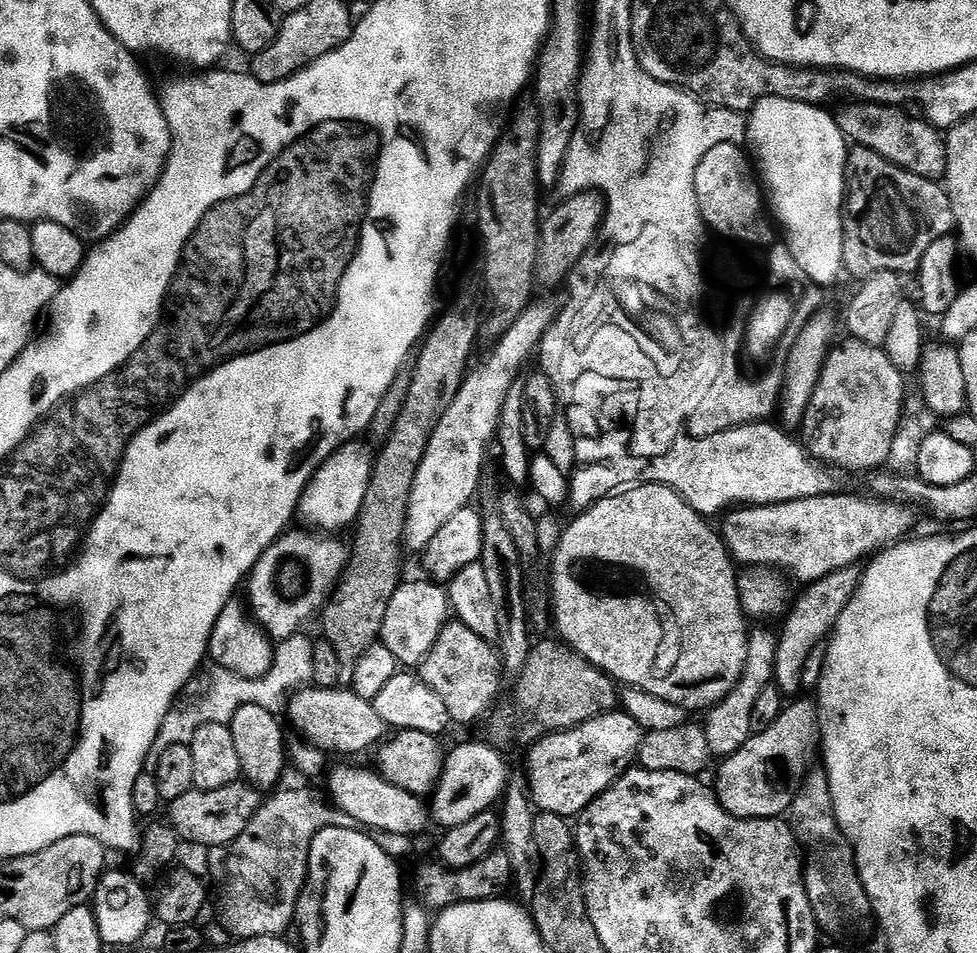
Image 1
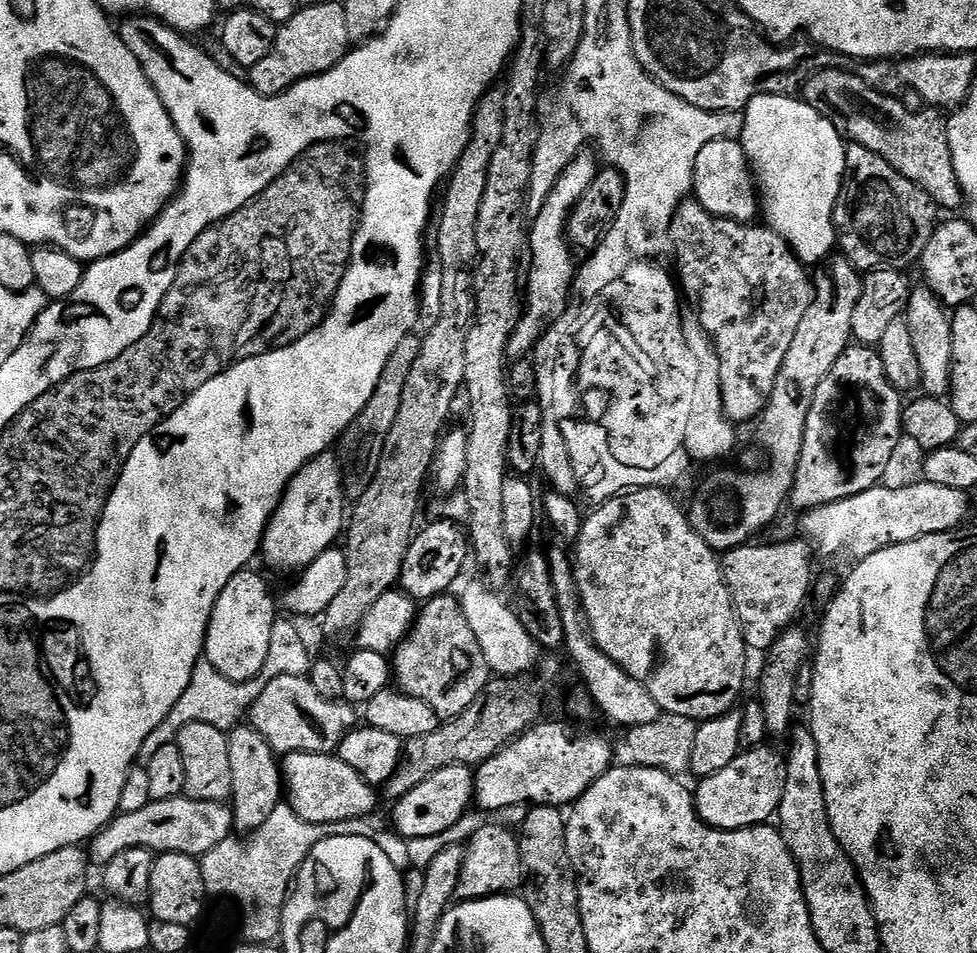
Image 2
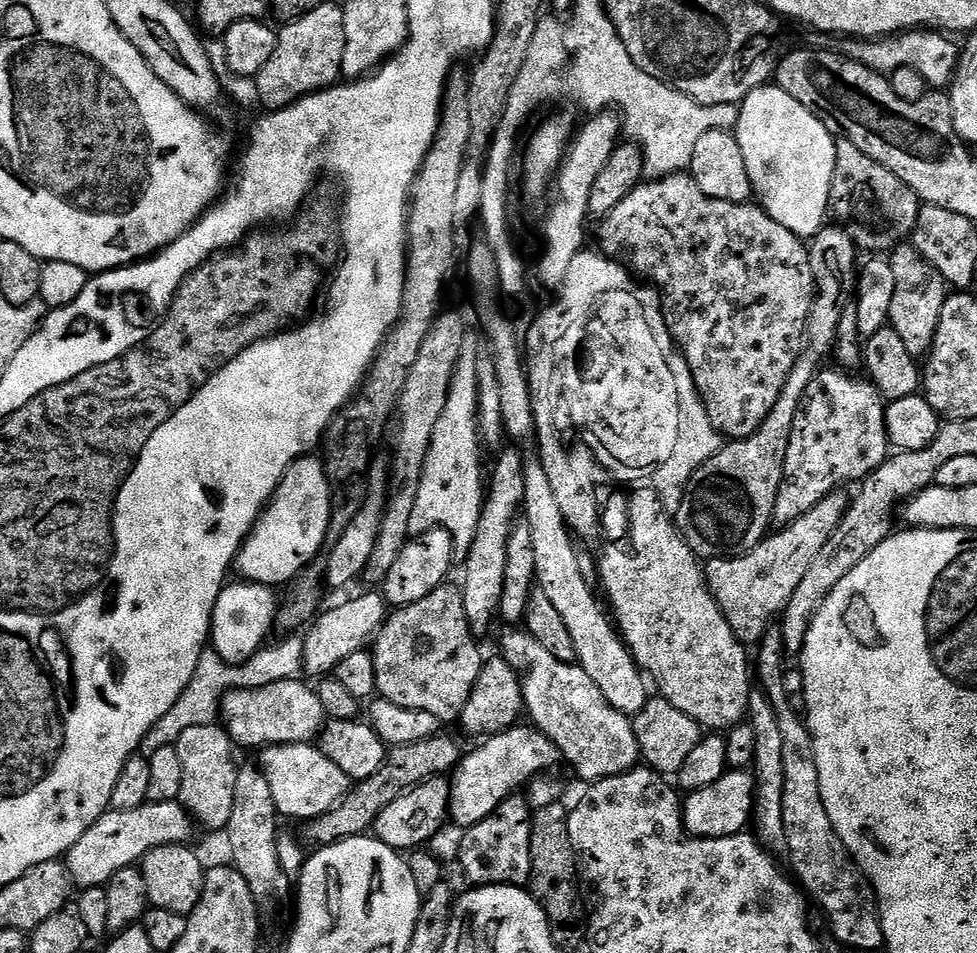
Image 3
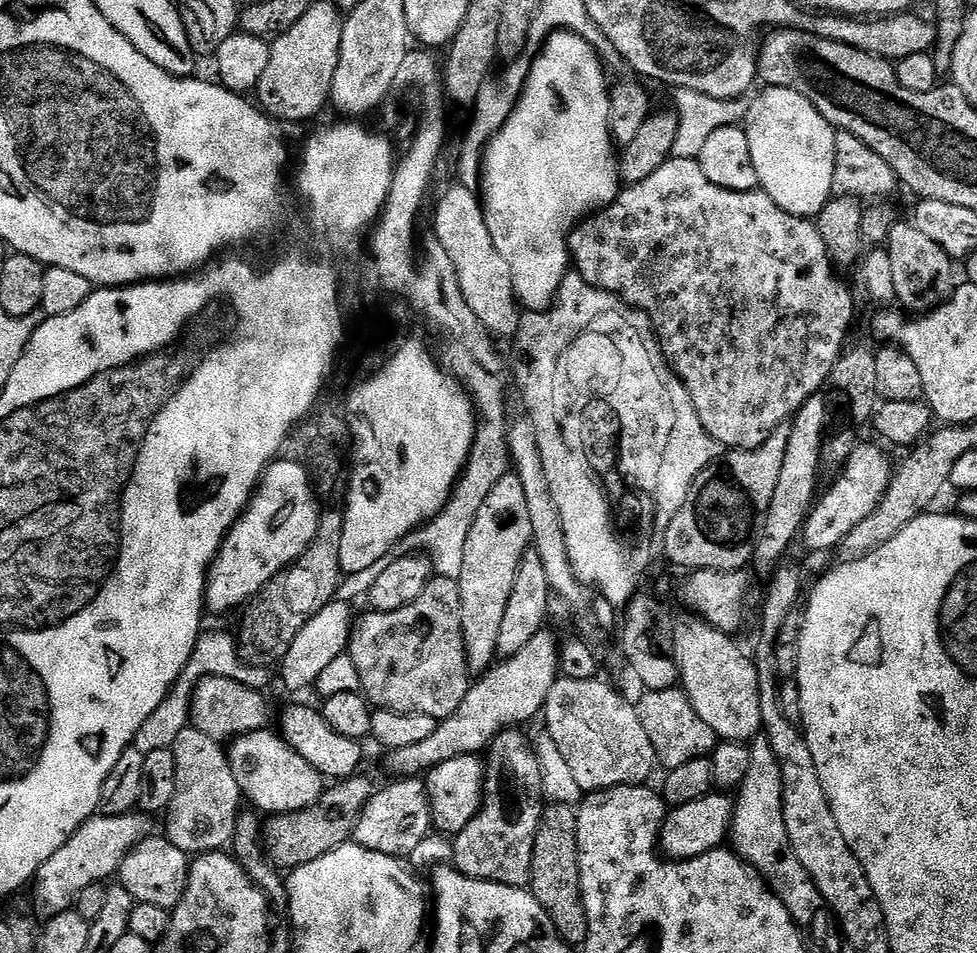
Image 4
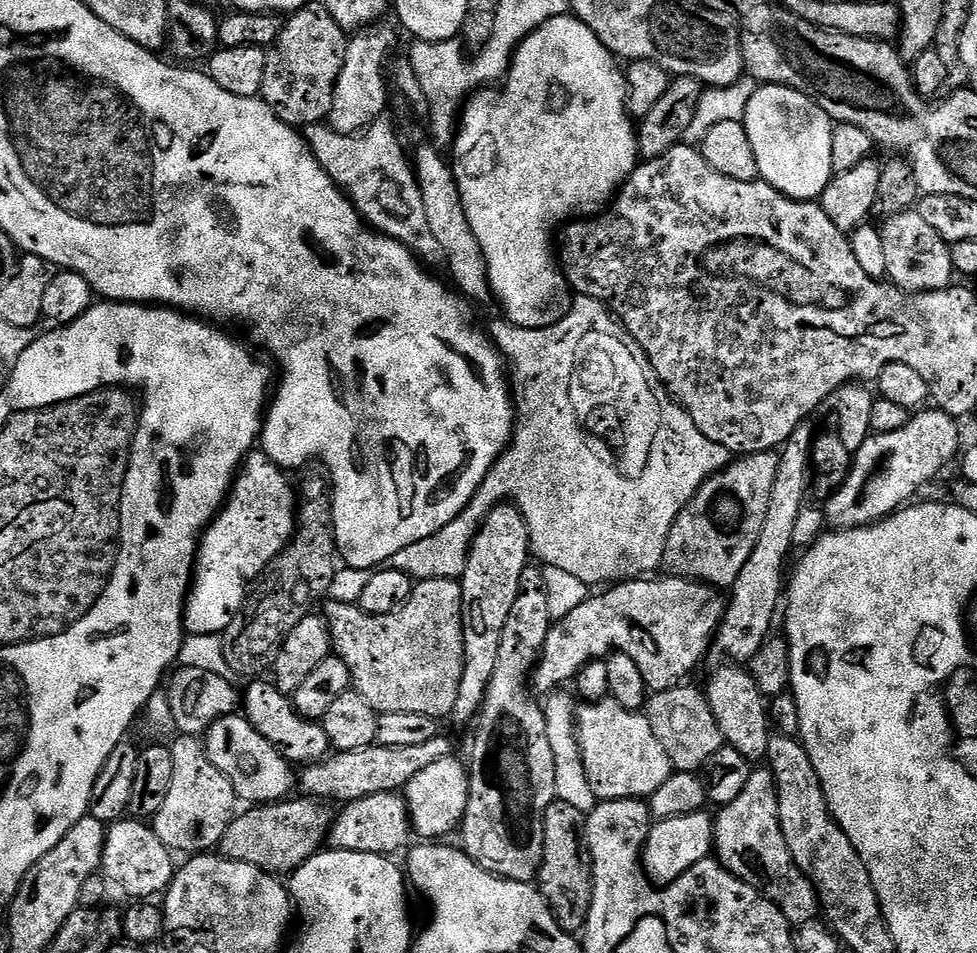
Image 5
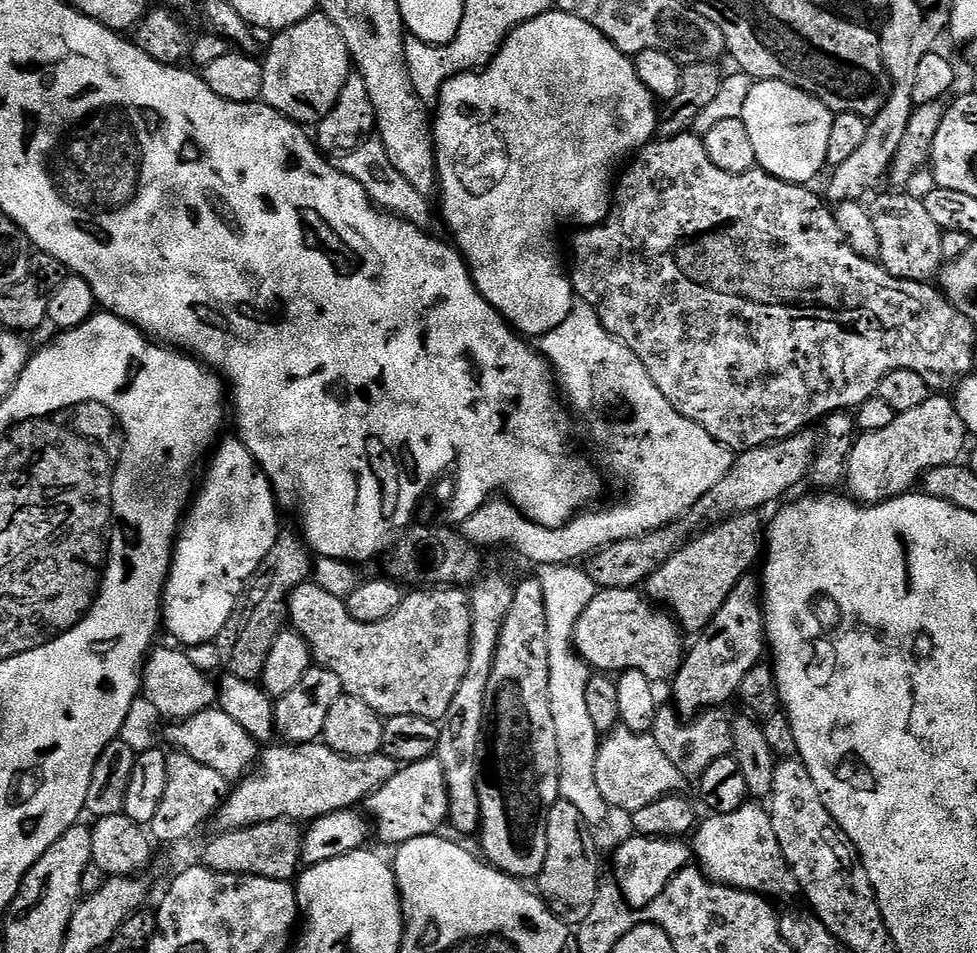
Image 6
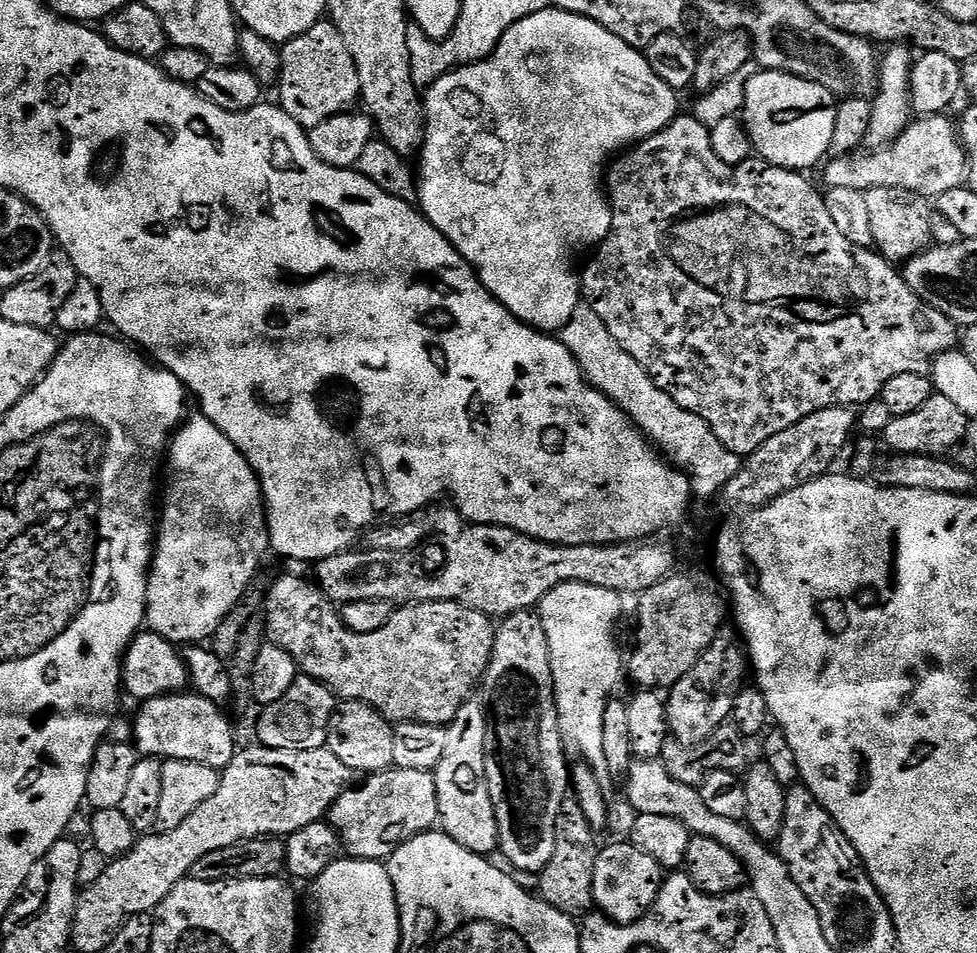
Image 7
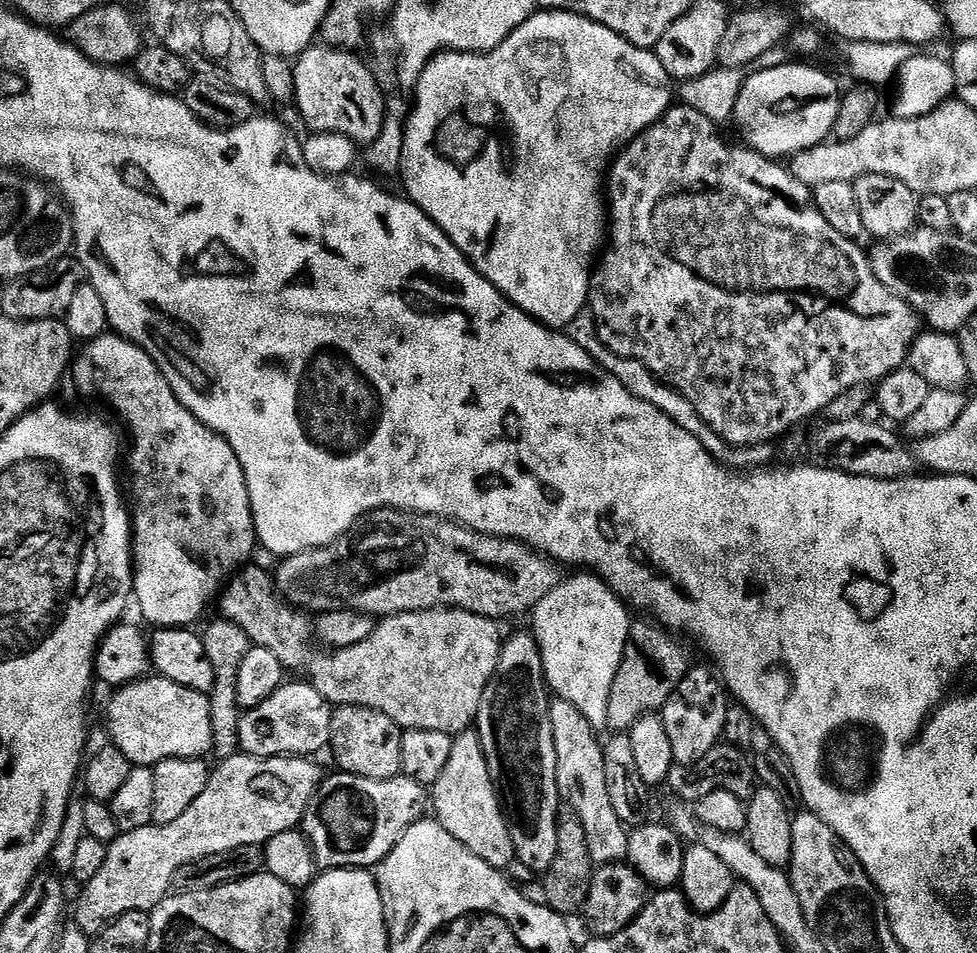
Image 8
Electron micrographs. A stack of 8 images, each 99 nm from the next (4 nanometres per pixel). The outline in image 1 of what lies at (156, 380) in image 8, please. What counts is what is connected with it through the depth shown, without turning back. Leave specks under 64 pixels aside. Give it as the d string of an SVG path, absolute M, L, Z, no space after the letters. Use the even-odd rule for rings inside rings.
M364 442L341 444L338 451L330 454L330 458L326 458L326 462L322 462L320 469L312 476L298 509L298 520L304 523L305 529L320 534L336 534L339 528L351 529L355 525L366 498L366 490L370 486L374 463L367 446L360 443Z

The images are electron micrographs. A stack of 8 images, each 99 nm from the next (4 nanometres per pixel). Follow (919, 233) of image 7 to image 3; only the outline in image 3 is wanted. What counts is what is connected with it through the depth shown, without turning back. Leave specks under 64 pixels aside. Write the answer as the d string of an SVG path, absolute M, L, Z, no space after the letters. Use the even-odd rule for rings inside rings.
M905 242L899 248L893 248L890 263L894 270L894 302L890 306L888 324L901 336L906 350L910 350L912 356L927 357L942 318L942 306L950 295L950 285L911 243Z

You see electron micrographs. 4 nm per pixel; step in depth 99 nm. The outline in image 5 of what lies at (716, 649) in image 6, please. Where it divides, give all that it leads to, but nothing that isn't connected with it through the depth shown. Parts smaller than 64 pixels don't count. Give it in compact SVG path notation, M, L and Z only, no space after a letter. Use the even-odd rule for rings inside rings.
M808 422L800 424L798 430L794 430L794 434L790 434L790 438L779 449L780 465L776 471L774 486L770 490L770 507L766 509L766 522L762 526L762 534L758 534L758 546L754 546L746 566L742 566L742 571L732 584L732 597L727 597L724 621L716 631L714 644L732 659L729 661L752 660L754 654L758 654L762 642L766 642L769 636L773 635L772 623L775 620L777 623L778 613L782 608L782 597L786 592L788 555L793 555L794 552L794 522L798 522L800 509L806 504L804 491L807 493L810 488L810 461L814 439L814 428L810 425Z

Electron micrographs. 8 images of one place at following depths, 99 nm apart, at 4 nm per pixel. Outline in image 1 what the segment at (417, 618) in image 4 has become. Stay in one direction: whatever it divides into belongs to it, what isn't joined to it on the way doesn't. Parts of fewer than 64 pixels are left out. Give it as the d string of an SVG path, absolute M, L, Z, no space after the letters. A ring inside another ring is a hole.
M448 622L438 634L430 654L419 665L418 675L442 702L446 702L452 724L458 726L474 723L495 702L500 692L502 665L497 649L489 641L478 638L465 624Z

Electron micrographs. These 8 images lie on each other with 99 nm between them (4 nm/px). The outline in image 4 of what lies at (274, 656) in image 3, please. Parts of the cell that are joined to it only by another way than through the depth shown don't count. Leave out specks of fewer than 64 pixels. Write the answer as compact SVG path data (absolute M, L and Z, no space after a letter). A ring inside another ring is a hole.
M201 631L190 654L190 662L186 662L182 674L176 680L176 685L170 690L170 694L166 694L166 698L162 698L162 706L158 706L158 710L154 710L154 714L150 714L146 722L142 722L142 730L138 730L134 747L143 756L151 754L154 750L166 750L172 747L174 738L178 738L178 734L182 734L182 730L189 727L188 705L192 702L192 691L200 680L211 676L230 678L234 682L242 682L246 686L261 690L268 690L272 684L272 676L274 680L272 668L255 668L242 659L237 641L233 637L231 640L224 632Z

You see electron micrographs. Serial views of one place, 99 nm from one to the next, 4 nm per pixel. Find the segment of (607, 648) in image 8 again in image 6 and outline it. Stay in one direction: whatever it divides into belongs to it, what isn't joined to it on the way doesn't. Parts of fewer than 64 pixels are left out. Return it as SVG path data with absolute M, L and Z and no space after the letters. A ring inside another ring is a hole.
M572 564L539 565L536 578L542 583L546 628L549 631L550 712L558 737L560 797L573 803L581 811L582 818L593 828L598 828L610 815L610 809L597 786L600 733L594 728L586 703L586 686L592 672L577 655L573 645L573 630L576 629L578 618L596 596L598 589L585 569Z

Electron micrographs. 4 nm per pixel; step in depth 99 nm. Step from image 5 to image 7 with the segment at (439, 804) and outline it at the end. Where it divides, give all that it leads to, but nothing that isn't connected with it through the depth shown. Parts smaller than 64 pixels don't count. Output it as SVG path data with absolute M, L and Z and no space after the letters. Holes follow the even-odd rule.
M391 767L386 772L378 772L361 780L364 781L360 785L357 783L345 788L326 815L327 823L331 824L336 835L340 837L341 849L351 859L387 861L401 844L405 844L413 836L419 836L421 832L429 831L437 823L438 794L436 777L432 772Z

